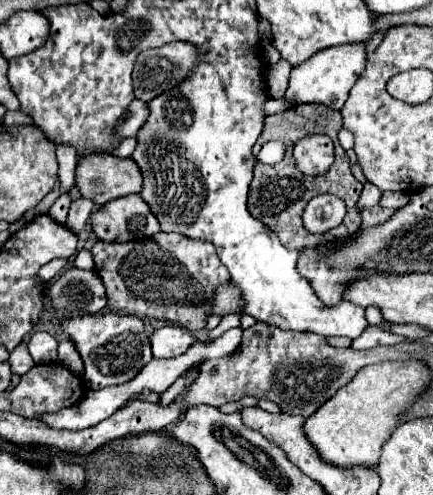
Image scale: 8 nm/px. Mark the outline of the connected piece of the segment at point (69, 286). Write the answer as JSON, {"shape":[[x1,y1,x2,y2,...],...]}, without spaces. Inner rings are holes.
{"shape":[[71,268,61,274,51,286,49,296,61,310,77,310,81,314,95,314,107,306,107,292,97,272]]}

